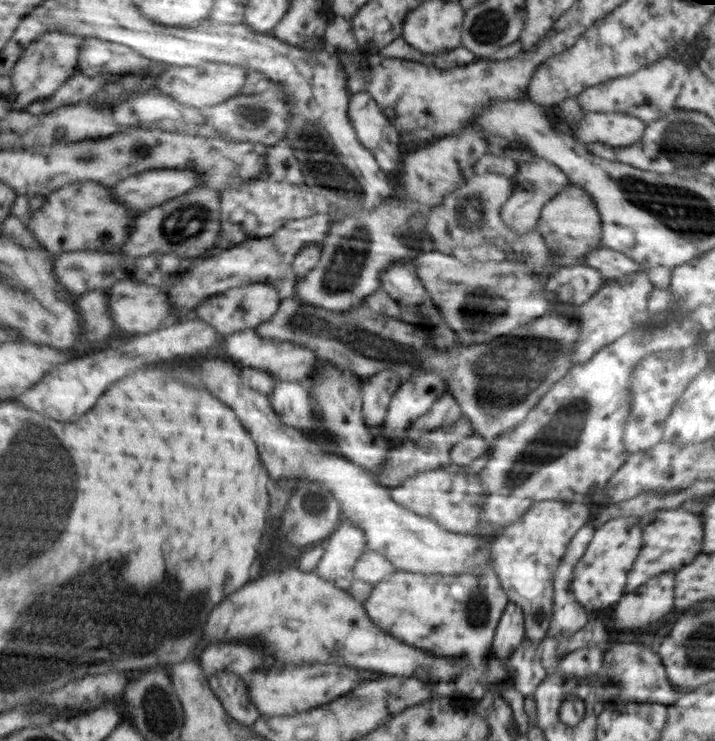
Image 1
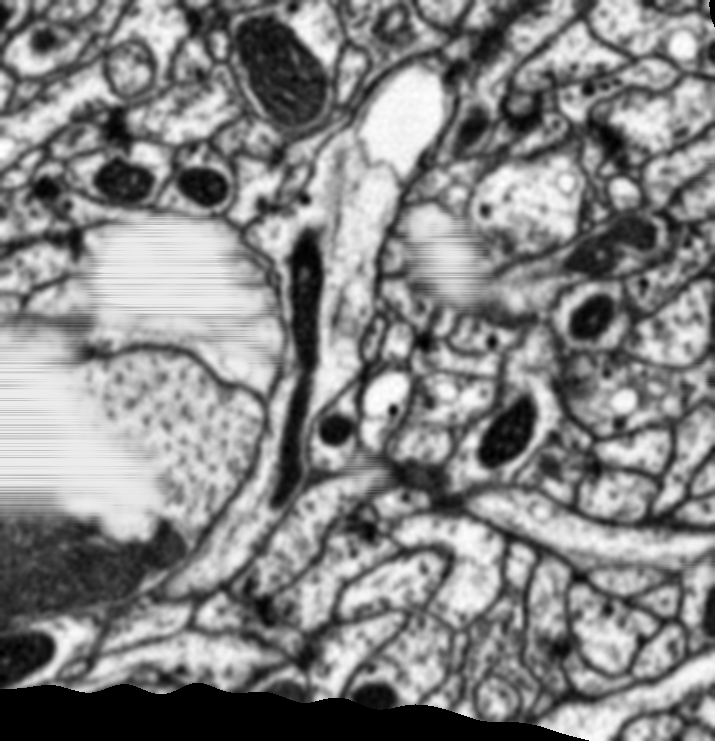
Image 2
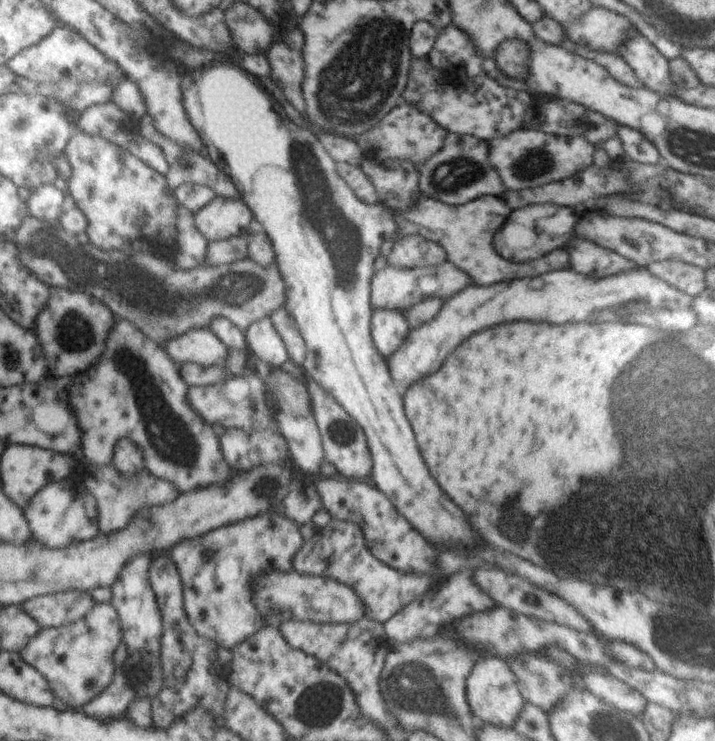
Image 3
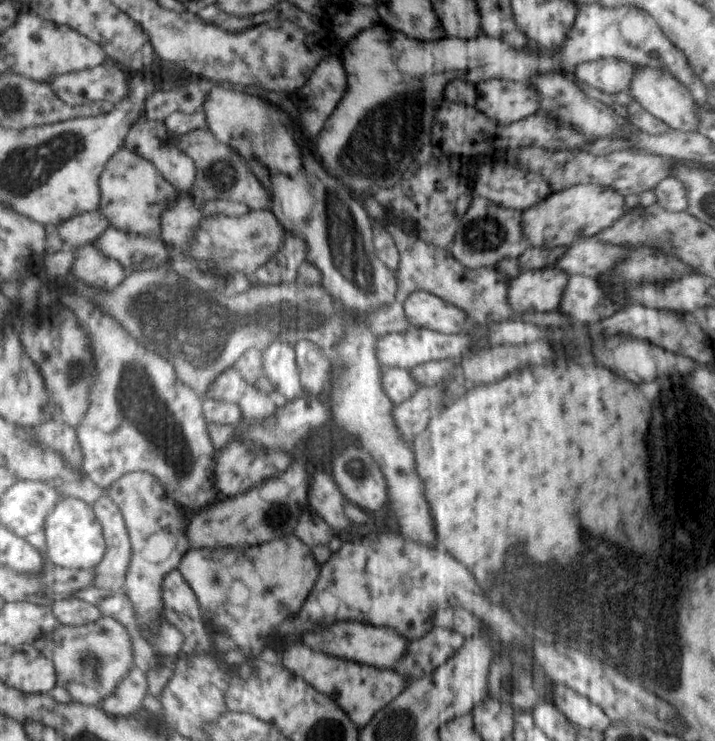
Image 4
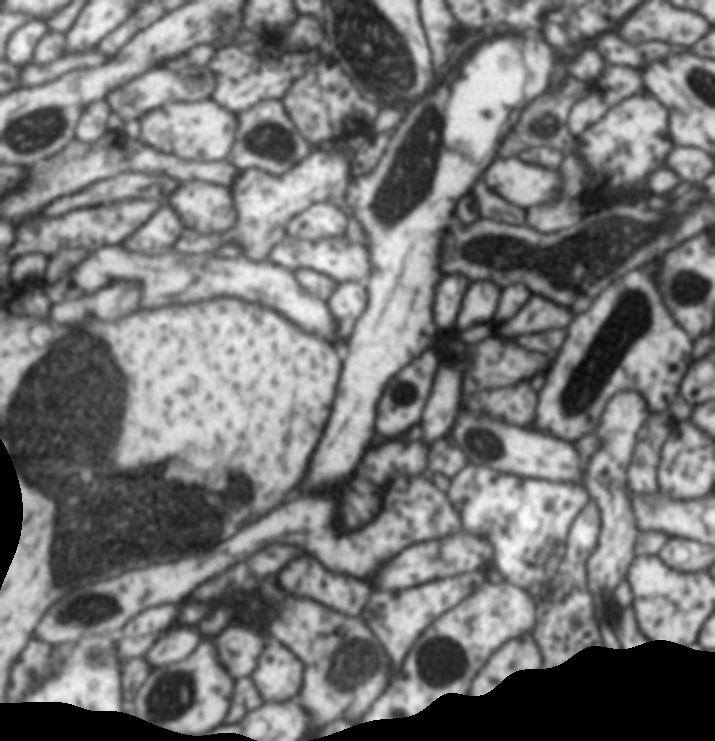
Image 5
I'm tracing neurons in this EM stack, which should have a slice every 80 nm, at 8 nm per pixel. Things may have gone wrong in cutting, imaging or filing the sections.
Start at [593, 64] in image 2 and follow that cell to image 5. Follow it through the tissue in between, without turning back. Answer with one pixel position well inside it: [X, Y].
[655, 20]

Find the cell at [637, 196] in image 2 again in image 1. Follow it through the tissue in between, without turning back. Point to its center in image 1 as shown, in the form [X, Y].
[612, 265]

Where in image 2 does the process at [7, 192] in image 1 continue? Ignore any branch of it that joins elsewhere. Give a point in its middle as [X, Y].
[20, 176]

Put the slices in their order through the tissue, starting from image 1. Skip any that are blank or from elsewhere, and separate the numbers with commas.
1, 4, 5, 3, 2

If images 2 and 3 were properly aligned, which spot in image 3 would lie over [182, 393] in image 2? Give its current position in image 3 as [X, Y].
[481, 378]

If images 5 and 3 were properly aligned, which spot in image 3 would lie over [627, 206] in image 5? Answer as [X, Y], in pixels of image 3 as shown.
[120, 244]

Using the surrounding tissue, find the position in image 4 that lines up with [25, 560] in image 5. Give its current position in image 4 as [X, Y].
[707, 658]

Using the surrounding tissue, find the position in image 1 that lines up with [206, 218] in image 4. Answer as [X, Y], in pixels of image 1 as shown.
[499, 266]

